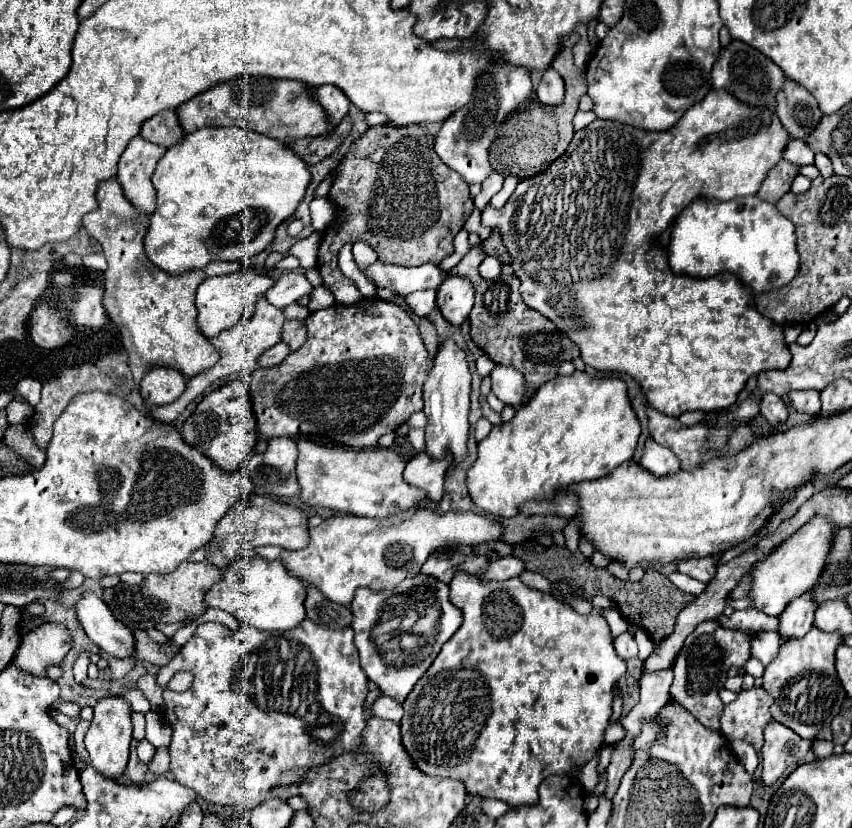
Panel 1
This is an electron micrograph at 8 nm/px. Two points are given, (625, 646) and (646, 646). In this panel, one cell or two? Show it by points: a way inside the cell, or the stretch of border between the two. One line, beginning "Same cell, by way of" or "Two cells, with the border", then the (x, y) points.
Two cells, with the border (633, 635), (634, 640), (636, 641), (636, 644), (639, 648), (638, 657)

